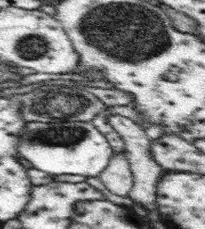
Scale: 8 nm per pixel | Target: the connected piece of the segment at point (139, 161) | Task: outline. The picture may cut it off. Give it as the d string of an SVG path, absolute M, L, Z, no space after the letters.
M119 115L108 118L108 123L125 143L126 158L133 175L133 188L128 193L129 199L146 207L148 211L157 209L157 183L165 171L155 162L151 154L152 139L137 123Z

